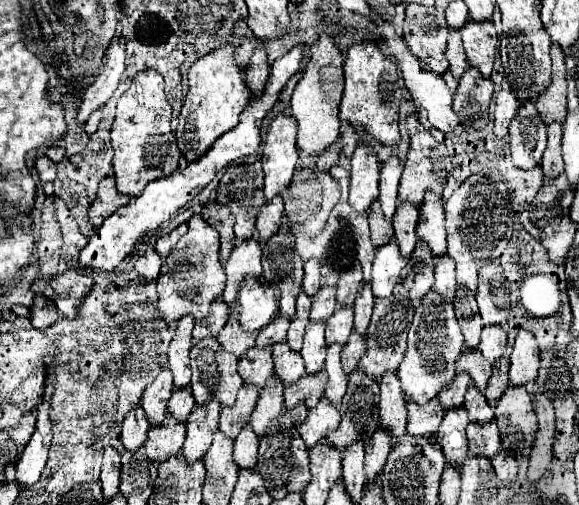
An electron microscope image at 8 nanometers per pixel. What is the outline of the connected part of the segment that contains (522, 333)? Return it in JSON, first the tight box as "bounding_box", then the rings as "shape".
{"bounding_box":[509,328,541,386],"shape":[[[521,328],[515,338],[515,346],[511,354],[511,368],[509,368],[511,386],[523,386],[537,378],[539,356],[541,356],[541,348],[533,332]]]}

